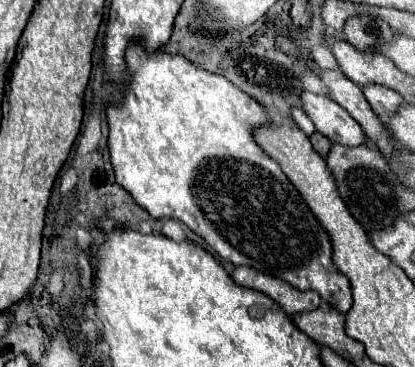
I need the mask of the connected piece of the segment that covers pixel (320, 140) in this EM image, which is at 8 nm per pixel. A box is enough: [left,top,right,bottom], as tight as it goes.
[309,134,331,158]

